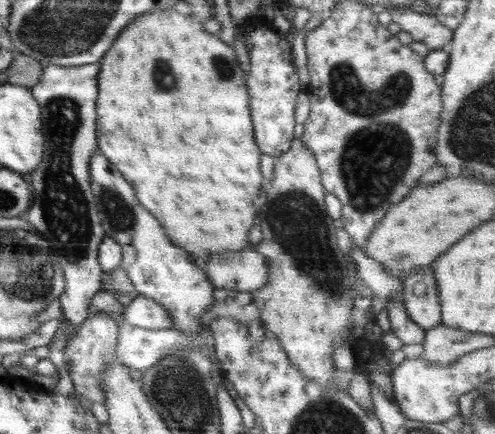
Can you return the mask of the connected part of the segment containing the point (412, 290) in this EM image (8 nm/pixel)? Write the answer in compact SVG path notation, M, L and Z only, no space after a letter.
M431 266L418 268L402 281L408 316L426 331L442 324L441 304Z

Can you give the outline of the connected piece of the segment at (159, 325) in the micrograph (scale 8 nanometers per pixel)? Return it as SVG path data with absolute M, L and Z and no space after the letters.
M138 295L131 301L125 301L124 320L132 326L148 329L168 329L173 326L167 310L155 300Z

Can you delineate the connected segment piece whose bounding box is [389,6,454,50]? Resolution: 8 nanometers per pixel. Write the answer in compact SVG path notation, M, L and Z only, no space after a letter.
M401 6L395 9L389 12L392 22L398 24L401 31L408 32L416 42L424 42L430 50L447 49L454 32L440 24L433 14L420 14Z

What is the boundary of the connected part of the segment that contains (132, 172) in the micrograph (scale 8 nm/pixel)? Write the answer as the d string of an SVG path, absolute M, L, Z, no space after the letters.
M160 9L145 12L135 18L112 43L110 50L100 60L98 73L97 119L96 136L99 151L112 163L126 180L135 188L135 195L140 205L156 217L162 225L162 231L174 245L190 253L194 265L204 270L206 259L212 253L230 251L243 251L248 247L248 234L254 226L254 218L258 211L259 192L265 186L262 173L262 153L255 141L253 122L250 114L250 95L247 89L244 71L236 59L236 51L232 45L223 42L203 28L203 23L193 19L184 11L173 9Z

